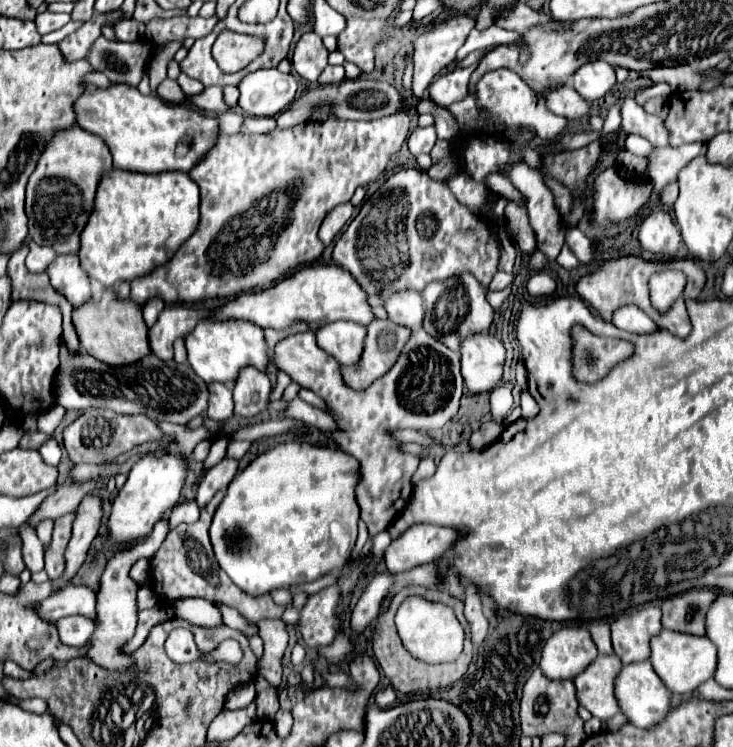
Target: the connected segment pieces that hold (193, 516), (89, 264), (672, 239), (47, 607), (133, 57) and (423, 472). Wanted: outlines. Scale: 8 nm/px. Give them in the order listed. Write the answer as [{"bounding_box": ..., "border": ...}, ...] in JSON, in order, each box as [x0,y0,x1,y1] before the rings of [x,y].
[{"bounding_box":[169,500,199,530],"border":[[[187,500],[185,504],[177,504],[169,516],[169,530],[179,526],[179,524],[193,524],[195,520],[199,520],[199,506],[195,504],[195,500]]]},{"bounding_box":[79,170,199,288],"border":[[[113,170],[99,182],[95,210],[81,234],[79,260],[89,278],[99,280],[105,288],[113,288],[117,282],[133,282],[147,272],[167,264],[179,246],[195,232],[199,224],[199,188],[185,172],[161,172],[139,174],[127,170]]]},{"bounding_box":[639,210,681,258],"border":[[[659,210],[643,220],[639,228],[639,242],[645,250],[653,254],[663,254],[667,258],[673,258],[681,244],[681,232],[669,214]]]},{"bounding_box":[31,584,95,624],"border":[[[69,584],[55,590],[49,598],[33,604],[31,608],[39,614],[41,620],[47,620],[51,624],[71,614],[91,616],[95,620],[95,592],[87,586]]]},{"bounding_box":[87,38,151,86],"border":[[[97,38],[87,60],[97,72],[103,72],[113,84],[137,86],[151,58],[151,42],[111,42]]]},{"bounding_box":[413,458,435,484],"border":[[[423,458],[421,464],[419,464],[419,468],[417,468],[417,472],[415,472],[413,484],[417,484],[417,482],[423,480],[423,478],[429,478],[429,476],[433,476],[433,474],[435,474],[435,462],[433,462],[433,458]]]}]

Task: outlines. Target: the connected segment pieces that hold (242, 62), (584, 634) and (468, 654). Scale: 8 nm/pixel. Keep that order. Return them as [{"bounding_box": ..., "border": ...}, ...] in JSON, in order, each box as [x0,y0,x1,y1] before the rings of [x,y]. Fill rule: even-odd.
[{"bounding_box":[213,30,265,72],"border":[[[223,30],[213,44],[213,58],[223,72],[237,72],[263,54],[265,38]]]},{"bounding_box":[539,628,597,680],"border":[[[561,628],[545,642],[539,668],[549,680],[567,680],[583,672],[597,654],[589,630]]]},{"bounding_box":[373,590,473,694],"border":[[[403,590],[391,600],[389,608],[375,620],[375,632],[373,632],[373,652],[375,652],[375,658],[377,658],[377,662],[379,662],[381,670],[383,670],[383,674],[391,680],[393,688],[407,694],[407,692],[425,690],[425,688],[445,688],[447,684],[459,680],[459,678],[467,672],[467,668],[469,668],[469,664],[471,664],[471,658],[473,658],[471,632],[469,632],[469,624],[467,624],[465,616],[463,616],[463,604],[461,604],[457,598],[449,596],[449,594],[443,594],[443,596],[441,596],[441,602],[445,602],[447,606],[451,606],[451,608],[455,610],[457,620],[463,624],[463,630],[465,630],[465,648],[463,648],[461,656],[459,656],[455,662],[449,662],[449,664],[429,666],[429,664],[423,664],[423,662],[419,662],[419,660],[413,660],[413,658],[409,656],[409,652],[405,652],[403,646],[401,646],[401,640],[399,640],[399,634],[397,634],[397,628],[395,628],[395,622],[393,622],[395,612],[397,612],[397,606],[399,606],[401,600],[403,600]]]}]

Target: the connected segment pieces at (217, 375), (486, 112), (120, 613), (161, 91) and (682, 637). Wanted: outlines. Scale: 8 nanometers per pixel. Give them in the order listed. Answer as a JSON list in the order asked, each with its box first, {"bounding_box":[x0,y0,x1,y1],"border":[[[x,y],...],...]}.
[{"bounding_box":[185,320,269,384],"border":[[[201,320],[197,328],[185,338],[185,346],[187,346],[191,368],[195,368],[195,374],[201,376],[205,382],[235,384],[243,368],[253,366],[265,372],[269,366],[269,354],[267,354],[263,328],[251,322],[243,322],[243,320],[223,320],[223,322]]]},{"bounding_box":[451,68,567,142],"border":[[[507,68],[485,72],[477,84],[477,98],[469,94],[465,100],[451,104],[451,112],[455,114],[455,120],[463,132],[479,128],[497,136],[503,134],[513,124],[523,124],[523,126],[533,126],[537,130],[537,136],[549,142],[561,136],[567,124],[565,116],[557,116],[549,112],[545,108],[545,98],[537,96],[515,72]]]},{"bounding_box":[87,520,167,672],"border":[[[159,520],[159,524],[153,528],[149,540],[145,540],[143,544],[133,544],[131,548],[125,550],[117,550],[113,554],[113,558],[107,562],[101,578],[99,578],[99,590],[97,590],[97,628],[89,640],[91,648],[87,650],[87,658],[93,660],[95,664],[99,664],[105,670],[113,670],[113,672],[129,672],[135,662],[131,658],[131,654],[123,652],[123,646],[133,638],[135,628],[137,628],[137,590],[139,586],[135,584],[135,580],[131,580],[129,570],[131,564],[135,564],[139,558],[147,556],[151,558],[157,548],[161,546],[161,542],[167,536],[167,520]]]},{"bounding_box":[157,78,185,104],"border":[[[165,78],[165,80],[159,84],[157,94],[159,94],[165,102],[171,102],[171,104],[179,104],[179,102],[185,100],[185,94],[183,94],[183,90],[179,88],[179,84],[177,84],[175,80],[169,80],[169,78]]]},{"bounding_box":[651,630,717,694],"border":[[[663,630],[659,636],[651,640],[651,664],[657,676],[665,682],[665,686],[675,694],[691,694],[703,682],[713,678],[717,668],[717,650],[707,636],[691,636],[681,632]]]}]

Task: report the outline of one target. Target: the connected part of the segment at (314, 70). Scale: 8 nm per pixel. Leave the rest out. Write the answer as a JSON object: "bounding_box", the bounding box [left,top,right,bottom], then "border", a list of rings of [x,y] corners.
{"bounding_box":[293,30,327,82],"border":[[[315,30],[305,32],[293,48],[293,68],[307,82],[317,82],[317,76],[327,66],[327,48],[321,42],[321,36]]]}

